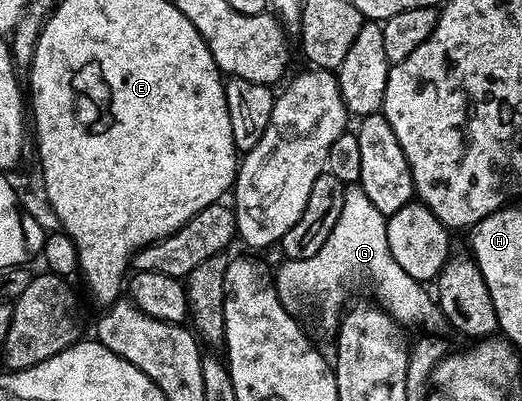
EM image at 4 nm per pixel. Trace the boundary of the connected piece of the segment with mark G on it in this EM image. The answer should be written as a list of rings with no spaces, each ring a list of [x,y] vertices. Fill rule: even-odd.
[[[349,184],[345,187],[345,203],[343,204],[343,213],[339,215],[339,221],[336,222],[335,228],[331,228],[331,236],[327,236],[326,243],[323,244],[323,248],[319,248],[319,252],[315,252],[315,256],[311,256],[307,260],[295,260],[294,258],[282,261],[282,266],[279,265],[275,270],[275,277],[277,279],[277,291],[279,292],[279,296],[281,297],[282,304],[289,309],[290,312],[298,312],[297,310],[301,310],[305,306],[305,302],[310,302],[311,305],[314,306],[315,309],[321,313],[321,318],[326,322],[330,328],[336,327],[339,322],[339,315],[346,309],[347,301],[345,302],[345,297],[348,296],[349,293],[353,290],[353,285],[356,282],[370,282],[373,285],[373,294],[372,297],[376,299],[378,303],[384,309],[388,310],[389,315],[394,318],[394,320],[399,323],[402,327],[408,328],[408,326],[418,326],[421,332],[424,332],[426,335],[448,335],[450,333],[451,327],[449,325],[449,321],[445,319],[443,316],[443,312],[441,311],[441,305],[437,303],[436,297],[432,293],[429,294],[424,285],[422,283],[416,282],[414,278],[411,276],[407,276],[407,272],[403,272],[403,268],[399,268],[399,264],[395,261],[395,256],[391,256],[391,244],[387,244],[387,216],[383,212],[379,212],[379,208],[375,208],[375,204],[371,204],[370,197],[367,196],[367,193],[364,192],[363,188],[360,184]]]

